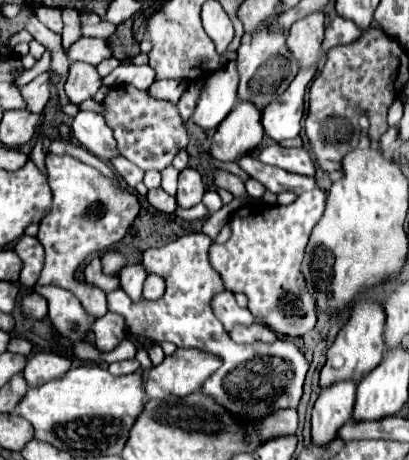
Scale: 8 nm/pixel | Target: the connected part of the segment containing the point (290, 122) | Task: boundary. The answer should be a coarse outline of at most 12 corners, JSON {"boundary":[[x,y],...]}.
{"boundary":[[305,67],[277,101],[263,109],[261,123],[273,141],[301,131],[307,83],[317,67]]}

